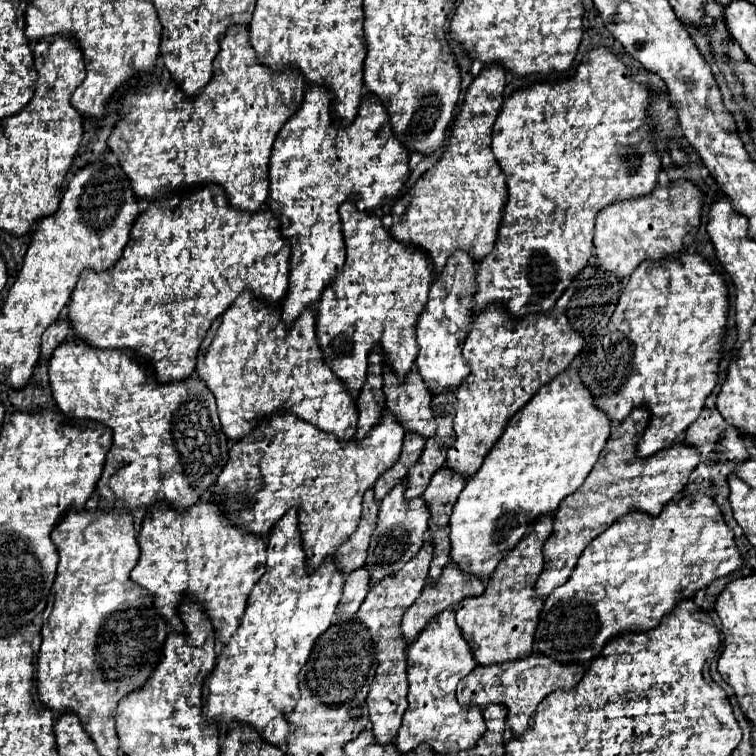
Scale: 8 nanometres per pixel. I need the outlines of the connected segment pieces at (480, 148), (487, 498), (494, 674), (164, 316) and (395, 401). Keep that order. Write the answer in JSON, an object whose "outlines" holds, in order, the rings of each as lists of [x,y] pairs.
{"outlines":[[[[482,70],[470,84],[462,110],[454,120],[446,152],[434,168],[430,168],[410,188],[412,200],[400,222],[390,226],[390,234],[396,242],[422,248],[432,264],[434,274],[440,274],[446,260],[456,252],[468,252],[474,264],[488,256],[496,242],[496,232],[506,204],[506,180],[490,150],[492,126],[502,108],[502,94],[506,86],[506,74],[502,70]]],[[[576,368],[564,370],[542,386],[542,390],[538,390],[538,394],[522,410],[518,410],[514,418],[510,418],[504,434],[484,458],[480,470],[466,482],[454,504],[448,528],[450,560],[458,566],[458,570],[466,576],[476,576],[482,580],[488,578],[496,570],[498,562],[522,540],[538,516],[552,514],[562,498],[582,486],[610,436],[610,426],[612,422],[594,406],[590,394],[586,394],[586,386],[578,382]]],[[[532,654],[530,658],[514,661],[514,666],[490,666],[490,670],[474,668],[466,678],[458,682],[456,698],[460,706],[480,706],[482,704],[504,704],[508,710],[506,724],[514,736],[520,736],[528,730],[528,720],[536,710],[536,704],[542,702],[554,690],[572,690],[580,678],[584,676],[584,666],[562,666],[558,662],[550,662],[540,654]]],[[[198,186],[196,192],[192,192],[186,198],[170,198],[170,200],[160,200],[160,202],[152,202],[134,222],[134,228],[130,232],[130,242],[126,244],[120,260],[106,272],[92,272],[92,270],[84,270],[78,278],[78,284],[70,296],[68,302],[68,322],[70,328],[76,336],[80,336],[88,346],[94,348],[128,348],[134,354],[150,354],[148,364],[154,372],[154,378],[158,384],[170,384],[170,382],[180,382],[186,380],[192,372],[194,372],[194,364],[196,364],[196,354],[198,348],[208,332],[208,328],[212,326],[212,322],[226,312],[226,308],[244,292],[252,292],[258,300],[268,302],[268,304],[278,304],[282,302],[282,298],[286,296],[288,290],[288,250],[290,246],[286,246],[286,240],[278,234],[278,218],[268,210],[268,206],[264,206],[262,210],[258,210],[258,214],[238,214],[238,210],[230,210],[230,206],[226,206],[226,198],[222,198],[222,190],[218,190],[218,186]]],[[[384,366],[384,396],[386,396],[386,410],[392,412],[398,424],[406,432],[416,432],[424,440],[432,438],[436,432],[436,422],[430,408],[430,392],[422,386],[422,378],[418,374],[410,374],[406,382],[394,382]]]]}

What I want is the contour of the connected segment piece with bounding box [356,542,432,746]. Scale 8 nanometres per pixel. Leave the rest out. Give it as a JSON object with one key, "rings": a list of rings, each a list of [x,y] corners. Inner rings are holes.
{"rings":[[[426,542],[422,546],[422,550],[416,554],[416,558],[410,560],[402,570],[386,576],[382,582],[372,586],[370,592],[366,594],[360,610],[356,612],[356,620],[362,626],[366,626],[366,630],[370,632],[370,638],[376,648],[376,656],[380,658],[376,676],[370,684],[370,692],[366,698],[366,706],[368,706],[370,722],[372,722],[372,734],[376,738],[376,744],[380,744],[380,746],[388,746],[390,742],[394,742],[402,714],[408,706],[408,702],[406,702],[406,690],[408,690],[406,646],[402,646],[402,636],[400,636],[398,626],[400,626],[402,614],[416,602],[416,598],[420,596],[420,592],[426,584],[426,570],[430,566],[430,558],[432,558],[432,546],[430,546],[430,542]]]}

